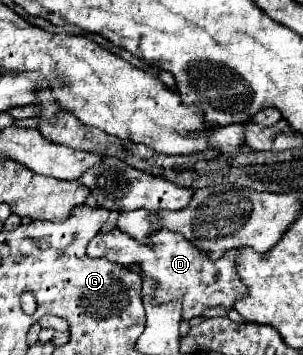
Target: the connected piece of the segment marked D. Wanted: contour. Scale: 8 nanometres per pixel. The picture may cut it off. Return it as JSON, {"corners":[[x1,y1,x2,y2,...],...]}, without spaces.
{"corners":[[114,228,108,234,96,234,86,248,86,256,90,256,90,258,104,256,104,258,108,258,116,264,128,266,128,268,132,264,140,264,142,270,158,282,154,302,168,302,168,300,180,298,184,320,202,316,202,312,212,306,232,308,234,300,238,296,246,294,246,286,242,284,242,280,238,278,238,274,234,270,236,252,226,252,218,260,208,260,202,256,202,252,198,248,194,248,188,240,184,240,184,236,170,232,170,230,158,230,158,232,154,232,154,236,150,236,150,244,140,244,134,238,130,238,128,234]]}

